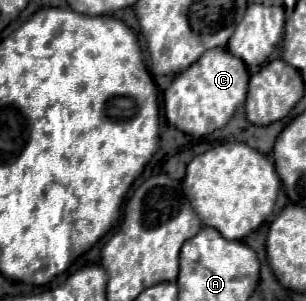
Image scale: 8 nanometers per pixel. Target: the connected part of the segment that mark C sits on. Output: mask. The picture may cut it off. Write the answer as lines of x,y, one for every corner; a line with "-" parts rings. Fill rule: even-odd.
212,48
204,52
196,64
180,72
170,84
170,88
164,92
166,118
180,132
194,136
210,134
226,126
236,108
244,104
246,86
248,86
246,64
224,48

